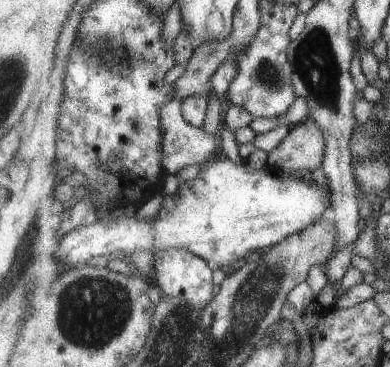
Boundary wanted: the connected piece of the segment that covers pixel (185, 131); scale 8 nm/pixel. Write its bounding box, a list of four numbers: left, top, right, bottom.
[161,98,222,174]

